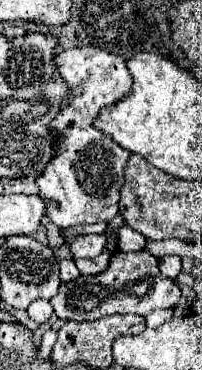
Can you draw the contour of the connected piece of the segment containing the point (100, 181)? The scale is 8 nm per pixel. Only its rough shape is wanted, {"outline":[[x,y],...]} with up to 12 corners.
{"outline":[[95,47],[53,63],[69,87],[37,179],[57,227],[111,221],[131,153],[93,123],[131,91]]}

